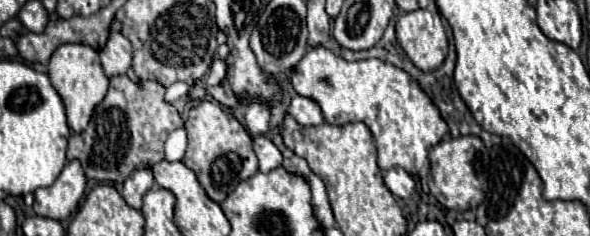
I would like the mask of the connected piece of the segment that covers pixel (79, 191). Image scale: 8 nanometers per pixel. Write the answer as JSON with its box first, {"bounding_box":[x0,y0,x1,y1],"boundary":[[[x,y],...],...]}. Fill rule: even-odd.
{"bounding_box":[34,160,86,220],"boundary":[[[72,160],[64,166],[52,186],[38,188],[34,192],[34,212],[44,218],[64,220],[78,208],[78,202],[84,196],[84,188],[86,176],[82,166],[80,162]]]}

